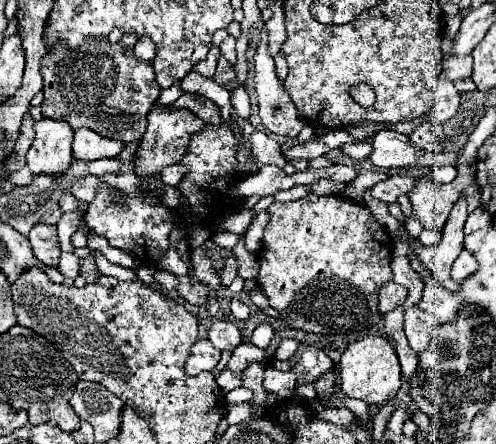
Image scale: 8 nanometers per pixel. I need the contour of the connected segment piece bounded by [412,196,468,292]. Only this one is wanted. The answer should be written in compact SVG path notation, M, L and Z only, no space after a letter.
M460 196L450 212L450 218L446 222L444 234L440 238L440 242L436 246L430 248L420 248L418 242L412 242L412 246L416 248L418 258L426 264L426 268L432 272L432 276L450 292L458 292L460 290L460 282L454 282L450 276L450 268L454 264L454 260L460 256L462 252L462 238L464 238L464 222L468 218L466 212L466 200L464 196Z

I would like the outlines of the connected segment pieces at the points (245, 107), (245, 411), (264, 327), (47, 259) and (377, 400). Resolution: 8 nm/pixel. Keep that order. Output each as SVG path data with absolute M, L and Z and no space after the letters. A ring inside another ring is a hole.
M238 84L238 88L232 92L232 106L236 108L236 112L238 112L242 118L248 118L248 116L250 116L248 92L246 92L246 88L242 88L240 84Z
M246 402L244 404L236 404L236 406L228 406L226 420L228 420L228 424L250 420L250 406Z
M260 324L260 326L254 330L254 334L252 334L250 342L252 342L254 346L258 346L258 348L266 350L266 348L270 346L270 340L272 340L272 336L274 336L274 330L272 330L272 326L270 326L270 324Z
M36 224L30 234L28 240L32 244L34 256L50 268L56 268L56 262L60 258L60 242L58 242L58 234L56 234L56 226L48 226L48 224Z
M366 336L348 346L340 360L340 376L342 376L342 392L348 398L364 400L366 404L384 406L388 400L396 398L400 390L400 364L392 350L392 344L382 336Z

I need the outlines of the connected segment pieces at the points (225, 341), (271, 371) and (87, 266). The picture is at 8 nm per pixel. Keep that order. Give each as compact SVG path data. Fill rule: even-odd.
M216 322L208 332L208 340L214 344L214 348L222 352L224 350L234 352L234 348L240 346L242 336L240 336L240 330L232 322Z
M270 366L264 372L264 382L262 384L268 392L276 394L278 398L288 398L288 396L292 396L296 382L298 382L298 378L292 370L282 372L282 370L276 370L276 368Z
M88 254L86 258L80 258L80 276L84 276L86 282L98 282L98 278L102 276L98 272L98 266L92 254Z

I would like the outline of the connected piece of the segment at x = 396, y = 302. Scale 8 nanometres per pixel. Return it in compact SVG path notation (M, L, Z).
M386 282L382 288L380 288L380 312L386 314L390 310L396 310L404 304L408 296L408 290L396 282Z

